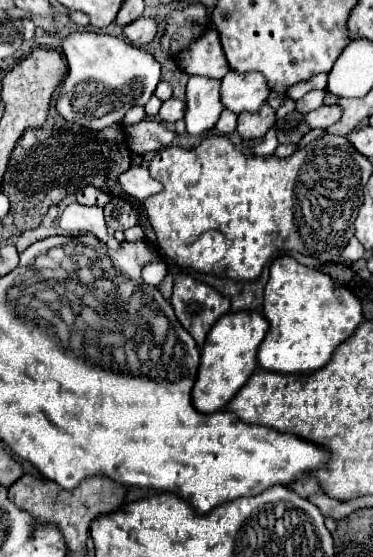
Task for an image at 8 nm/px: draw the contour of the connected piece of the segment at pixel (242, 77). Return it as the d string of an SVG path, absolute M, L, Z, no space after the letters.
M228 71L228 75L222 79L222 101L226 103L226 109L234 113L244 111L258 111L270 95L270 87L262 73L234 73Z

